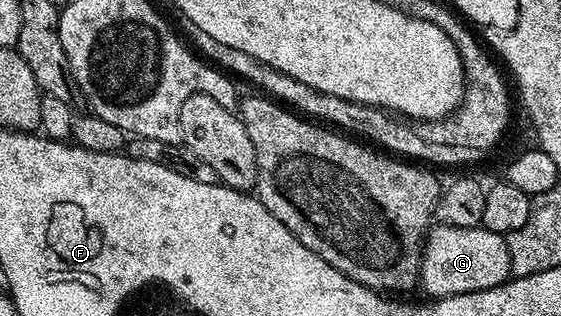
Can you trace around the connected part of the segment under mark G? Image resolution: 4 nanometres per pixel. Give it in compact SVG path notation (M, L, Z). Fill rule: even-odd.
M436 224L428 228L422 245L418 284L421 289L423 285L428 298L489 291L489 287L503 285L512 276L507 238L502 233L494 233L482 227L466 229Z

